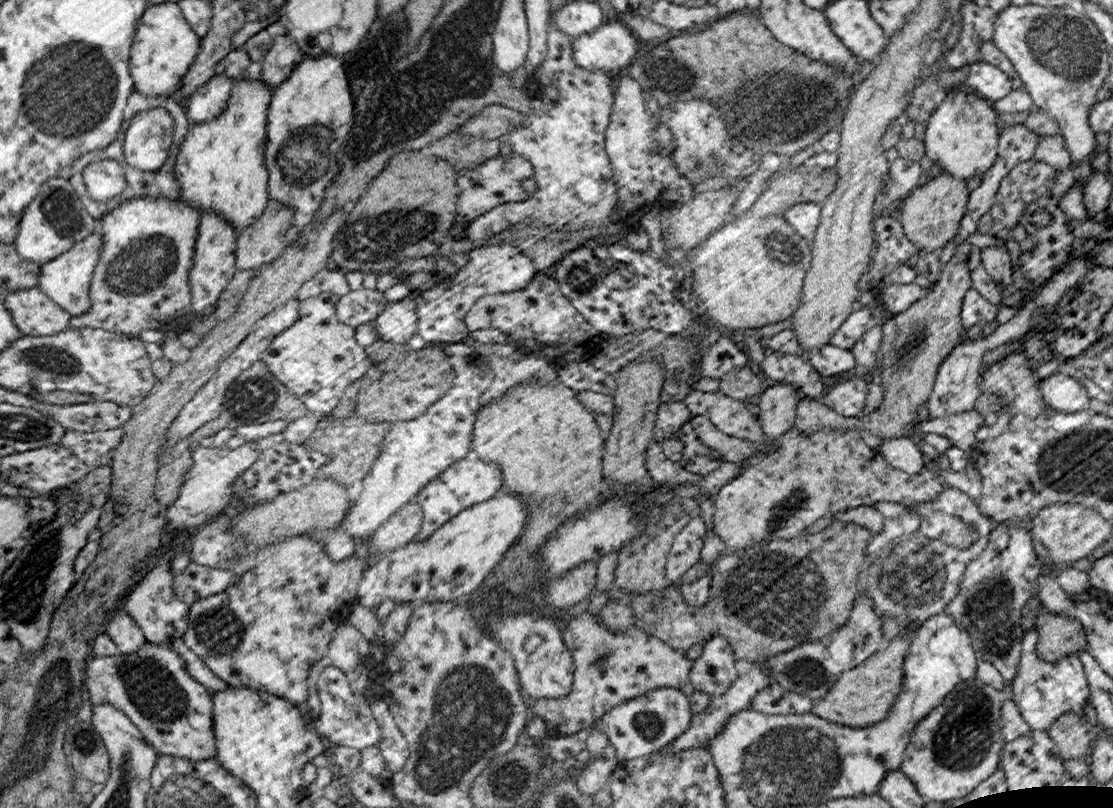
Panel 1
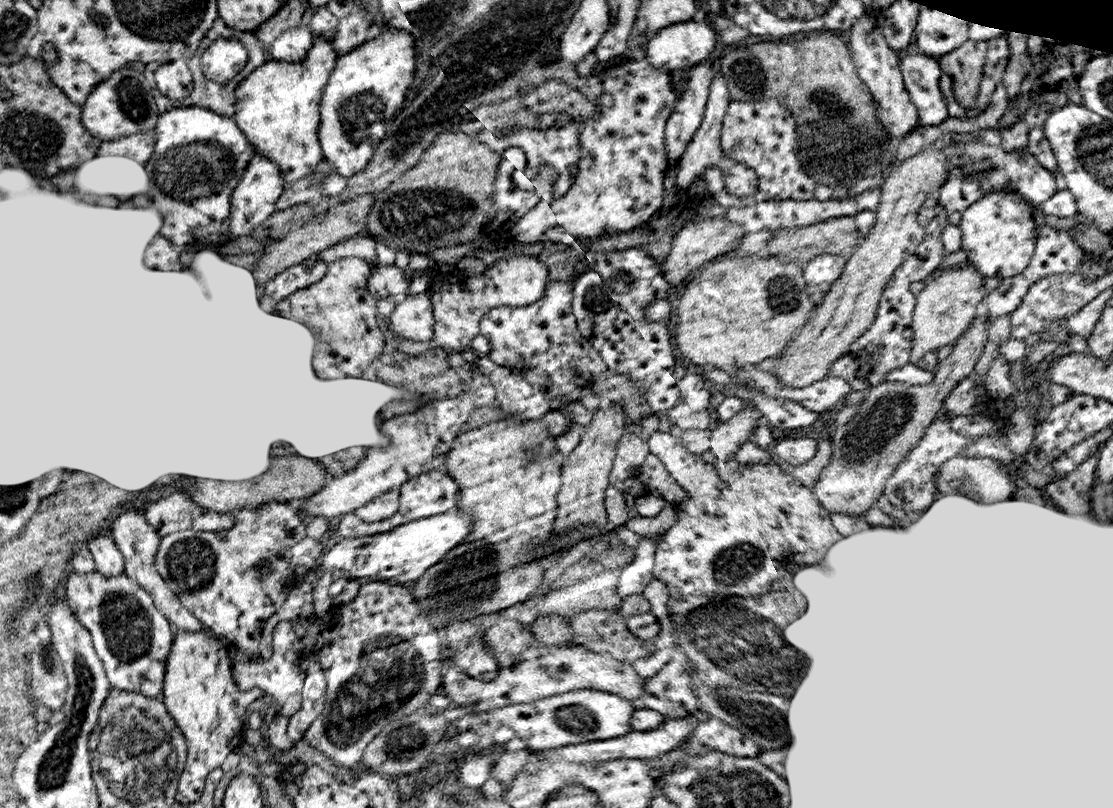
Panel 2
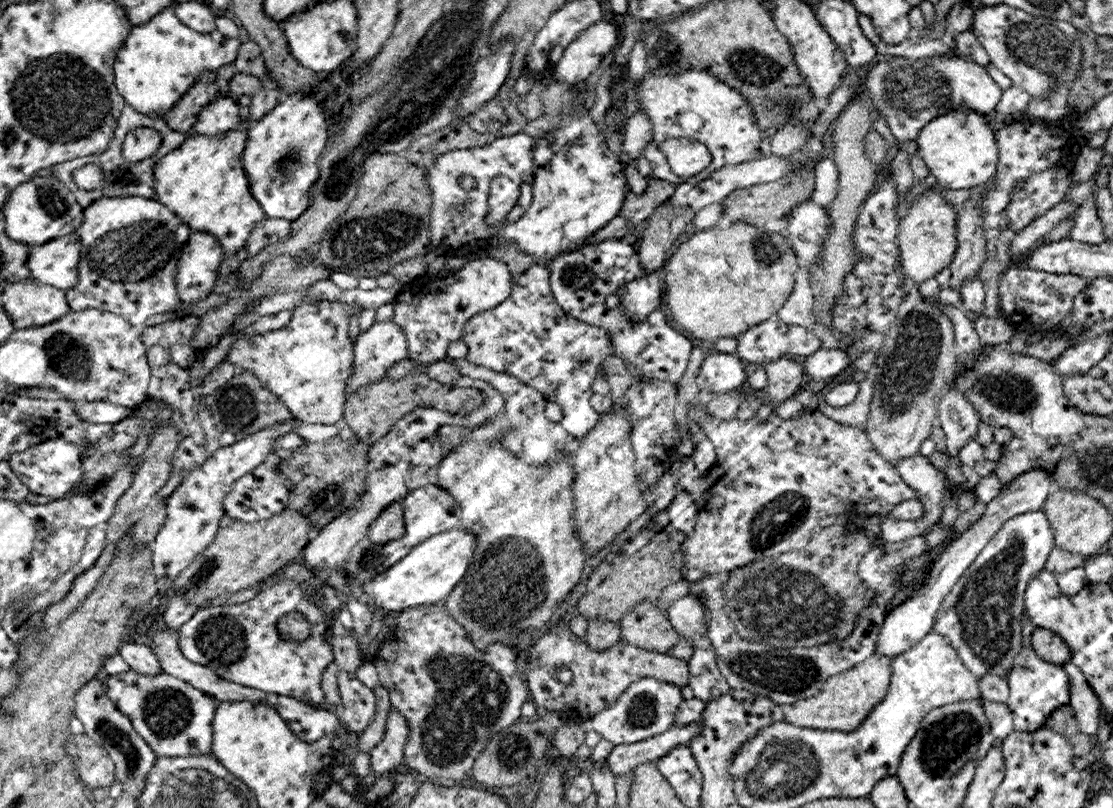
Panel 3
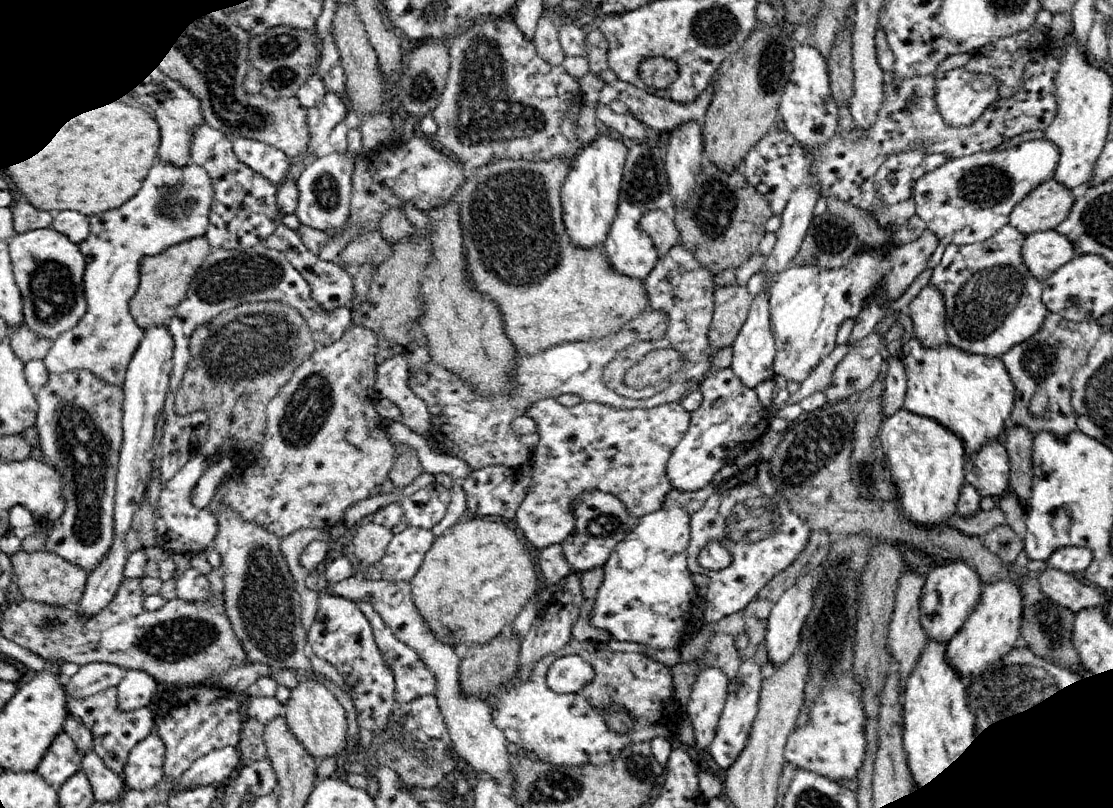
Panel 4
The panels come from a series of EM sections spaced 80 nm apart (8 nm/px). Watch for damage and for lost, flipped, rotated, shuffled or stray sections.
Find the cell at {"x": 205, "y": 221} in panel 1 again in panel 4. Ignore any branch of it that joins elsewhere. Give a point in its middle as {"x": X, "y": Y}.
{"x": 926, "y": 311}

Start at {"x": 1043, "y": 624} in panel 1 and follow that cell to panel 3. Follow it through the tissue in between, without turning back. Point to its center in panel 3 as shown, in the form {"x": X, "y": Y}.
{"x": 1047, "y": 644}

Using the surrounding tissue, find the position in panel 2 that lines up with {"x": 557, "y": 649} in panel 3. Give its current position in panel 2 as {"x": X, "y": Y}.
{"x": 491, "y": 645}

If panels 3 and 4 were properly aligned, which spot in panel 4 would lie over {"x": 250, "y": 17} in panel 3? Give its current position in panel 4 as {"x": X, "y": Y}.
{"x": 1021, "y": 586}

